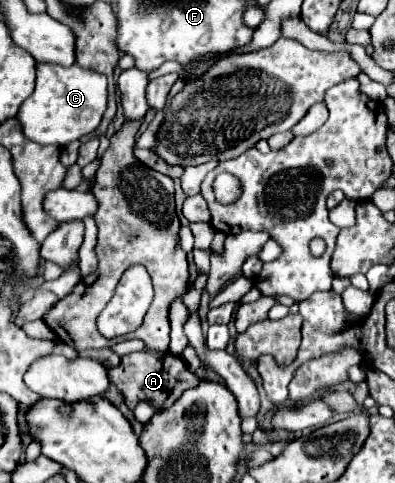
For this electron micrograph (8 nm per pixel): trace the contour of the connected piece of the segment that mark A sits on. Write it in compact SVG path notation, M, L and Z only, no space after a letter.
M133 352L121 358L121 362L113 368L109 368L109 382L117 386L117 390L123 394L125 404L129 410L135 410L139 402L147 402L155 408L155 412L161 412L173 404L187 388L193 388L201 382L197 374L189 370L189 366L179 358L171 354L159 354L159 352Z

